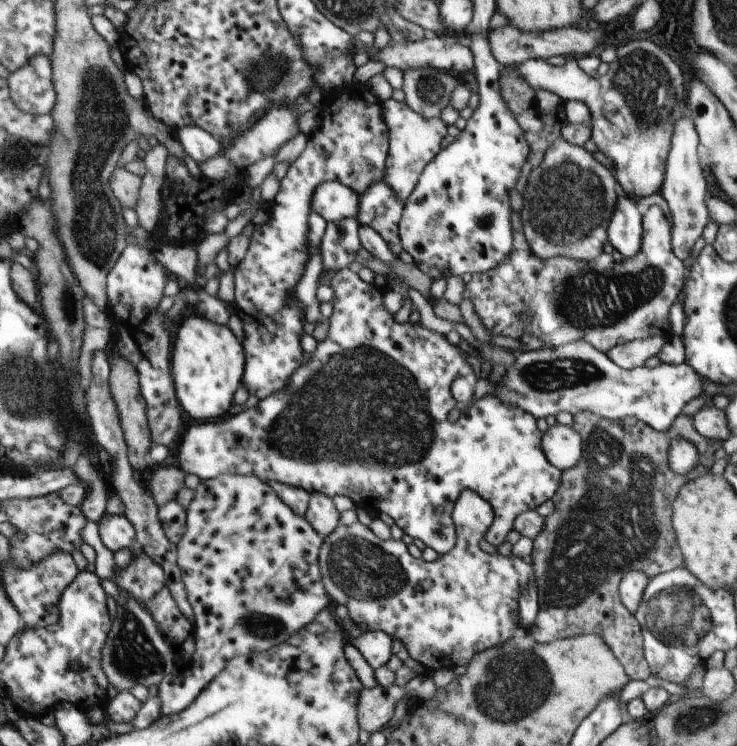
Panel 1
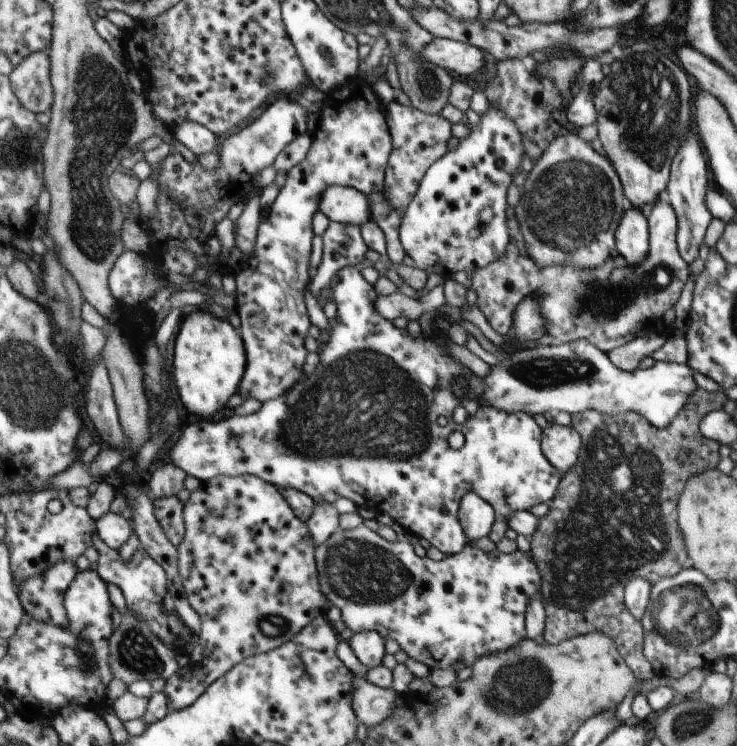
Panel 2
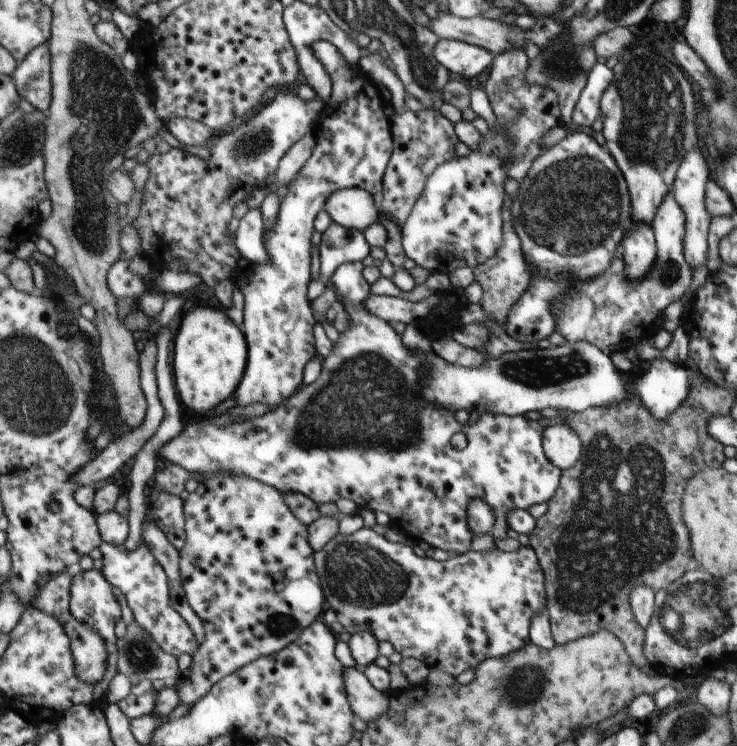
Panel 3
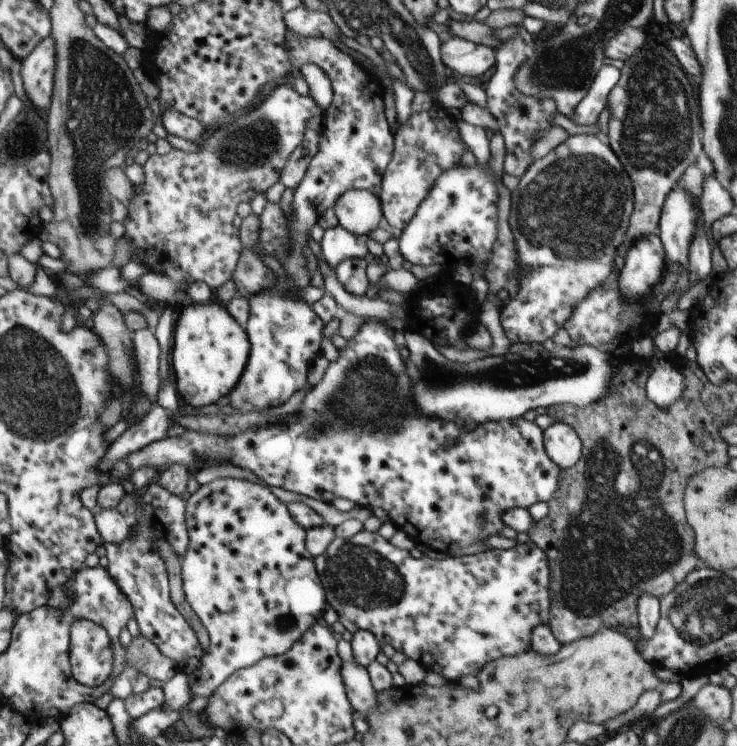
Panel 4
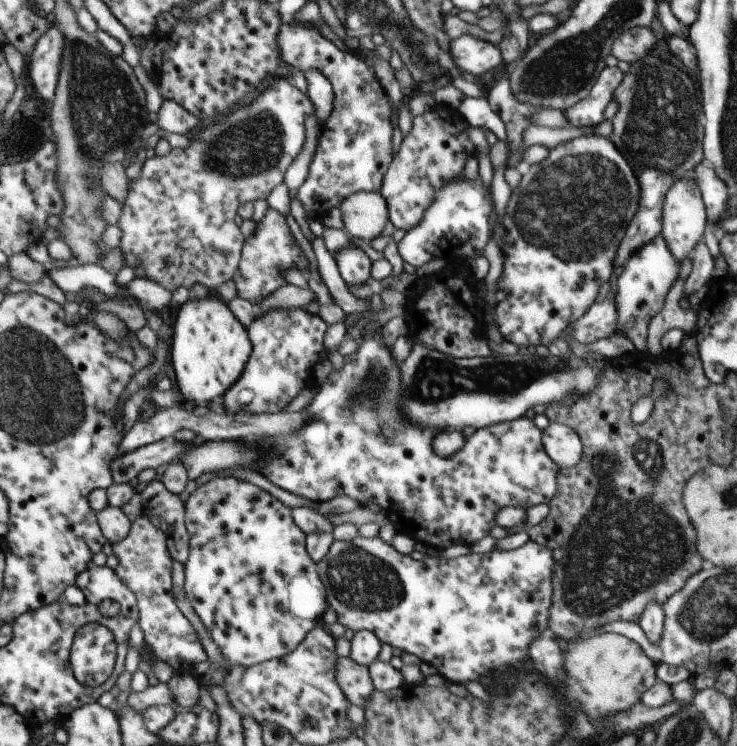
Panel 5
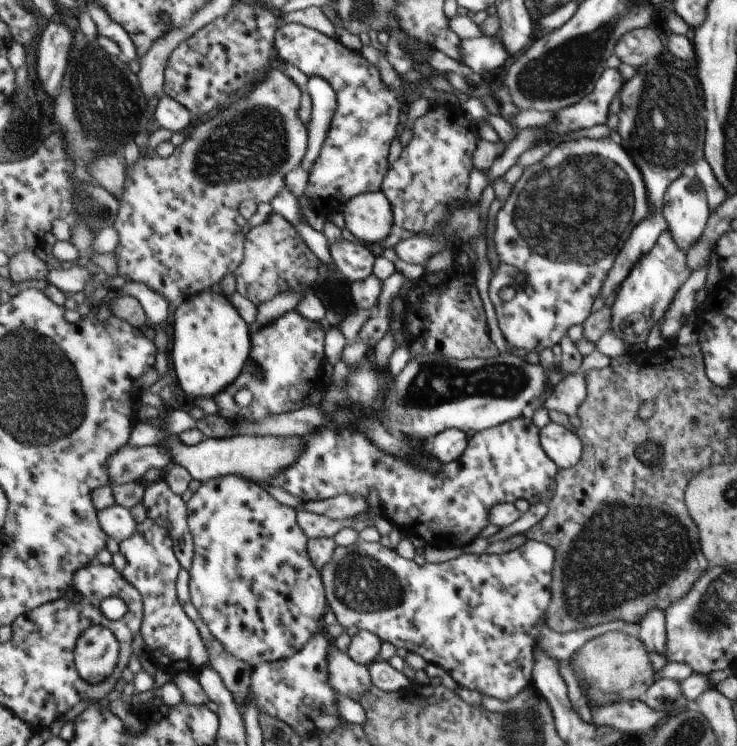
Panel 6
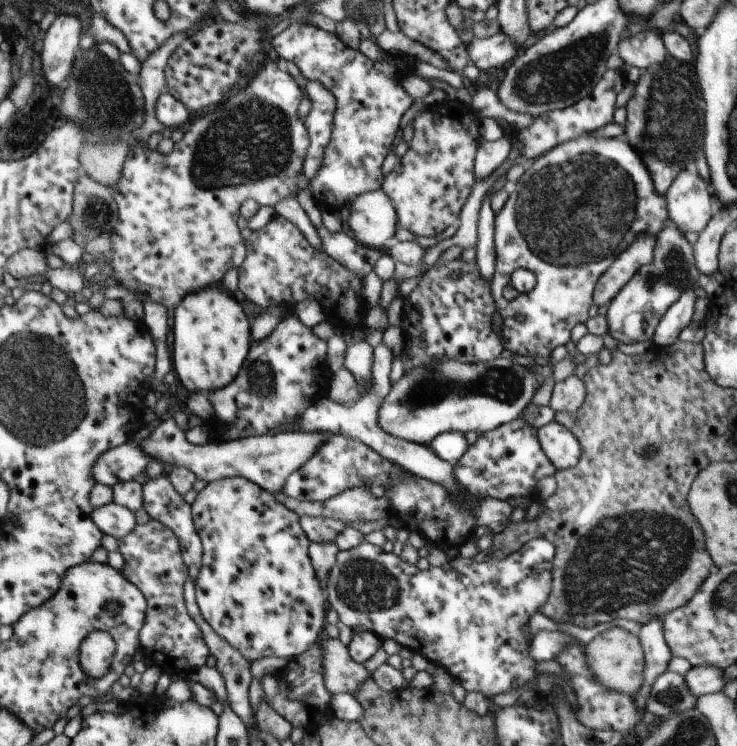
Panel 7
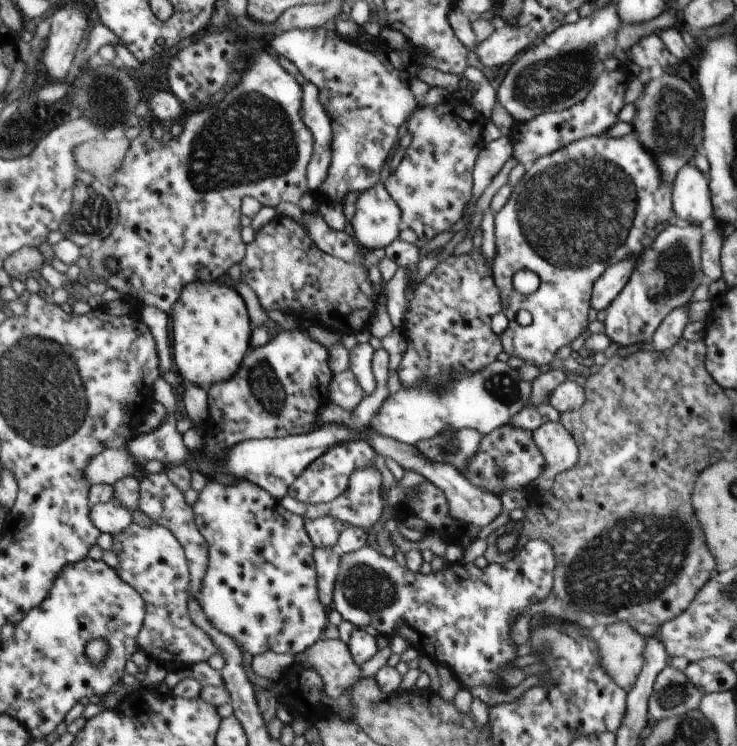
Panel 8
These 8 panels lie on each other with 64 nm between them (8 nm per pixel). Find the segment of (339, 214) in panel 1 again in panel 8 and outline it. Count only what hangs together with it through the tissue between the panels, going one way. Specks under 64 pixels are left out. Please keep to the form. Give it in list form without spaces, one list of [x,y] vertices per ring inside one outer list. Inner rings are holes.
[[[384,184],[380,188],[369,188],[359,194],[356,202],[356,211],[350,222],[350,228],[354,232],[355,241],[366,250],[385,249],[394,239],[398,239],[401,229],[402,212],[396,201]]]

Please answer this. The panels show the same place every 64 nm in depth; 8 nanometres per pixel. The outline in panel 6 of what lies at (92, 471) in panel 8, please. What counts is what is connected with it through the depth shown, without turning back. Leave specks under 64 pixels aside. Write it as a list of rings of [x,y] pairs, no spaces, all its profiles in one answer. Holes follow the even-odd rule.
[[[124,446],[108,458],[106,472],[110,485],[123,485],[137,482],[136,480],[143,477],[150,468],[163,469],[170,461],[170,452],[164,446]]]

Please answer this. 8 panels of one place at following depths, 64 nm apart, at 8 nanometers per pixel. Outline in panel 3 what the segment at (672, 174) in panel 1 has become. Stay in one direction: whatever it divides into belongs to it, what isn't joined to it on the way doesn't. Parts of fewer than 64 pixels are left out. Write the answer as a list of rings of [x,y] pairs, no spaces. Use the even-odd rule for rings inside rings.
[[[690,150],[684,154],[684,160],[680,162],[676,170],[676,180],[672,184],[671,195],[676,198],[680,208],[684,208],[684,216],[688,218],[685,224],[686,233],[683,238],[684,258],[692,272],[708,262],[708,233],[711,223],[711,216],[708,214],[705,205],[705,190],[708,182],[708,166],[701,152]]]

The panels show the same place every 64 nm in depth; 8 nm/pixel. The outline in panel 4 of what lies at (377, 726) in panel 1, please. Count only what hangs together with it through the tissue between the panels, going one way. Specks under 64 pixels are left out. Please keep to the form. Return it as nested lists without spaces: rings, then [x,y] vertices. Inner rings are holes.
[[[344,661],[342,667],[347,696],[360,717],[376,708],[377,690],[374,688],[367,667],[352,661]]]

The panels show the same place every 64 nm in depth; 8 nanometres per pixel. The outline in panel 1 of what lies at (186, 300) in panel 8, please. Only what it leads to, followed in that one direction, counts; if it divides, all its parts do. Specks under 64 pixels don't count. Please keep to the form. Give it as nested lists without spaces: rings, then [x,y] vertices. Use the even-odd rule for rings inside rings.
[[[187,312],[177,325],[179,332],[172,356],[176,397],[194,420],[201,423],[221,421],[230,410],[234,392],[242,382],[244,350],[226,325],[213,324],[196,313]]]

